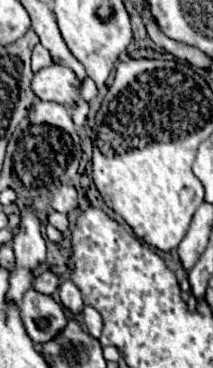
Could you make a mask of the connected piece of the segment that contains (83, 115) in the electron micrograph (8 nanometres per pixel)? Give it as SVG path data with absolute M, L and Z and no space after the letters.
M81 99L75 106L74 112L72 114L72 120L83 125L86 123L88 114L89 104L85 100Z

